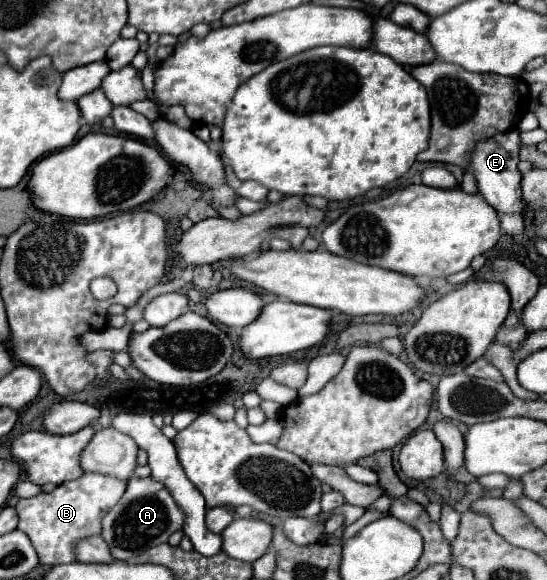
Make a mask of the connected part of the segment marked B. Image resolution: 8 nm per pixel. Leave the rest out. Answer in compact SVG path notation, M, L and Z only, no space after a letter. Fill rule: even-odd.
M86 472L78 480L70 480L60 484L52 492L42 492L34 498L20 500L16 504L20 522L18 530L26 532L38 552L40 564L66 564L74 562L74 546L78 540L100 534L102 516L120 500L126 490L126 480L118 480L114 476L104 476L98 472Z

